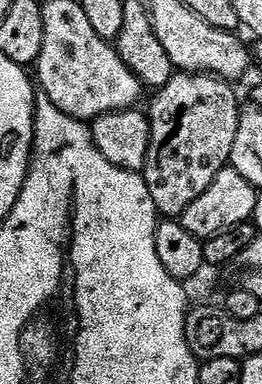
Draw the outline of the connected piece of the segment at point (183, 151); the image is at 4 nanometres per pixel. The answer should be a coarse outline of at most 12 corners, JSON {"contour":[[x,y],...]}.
{"contour":[[177,70],[146,107],[142,172],[178,217],[228,163],[233,84]]}

